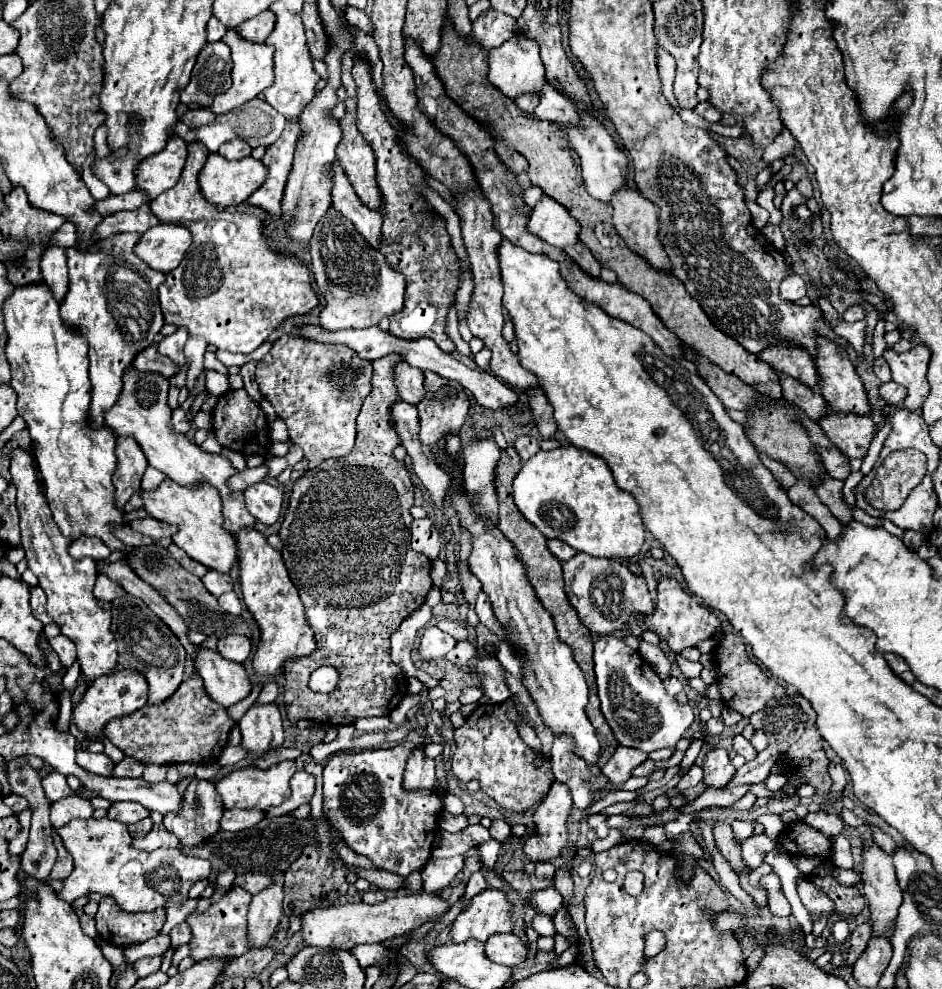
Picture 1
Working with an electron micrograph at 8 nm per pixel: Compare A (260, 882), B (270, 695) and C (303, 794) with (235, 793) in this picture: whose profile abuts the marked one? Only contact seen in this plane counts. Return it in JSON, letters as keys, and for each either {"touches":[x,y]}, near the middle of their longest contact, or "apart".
{"A":"apart","B":"apart","C":{"touches":[287,797]}}

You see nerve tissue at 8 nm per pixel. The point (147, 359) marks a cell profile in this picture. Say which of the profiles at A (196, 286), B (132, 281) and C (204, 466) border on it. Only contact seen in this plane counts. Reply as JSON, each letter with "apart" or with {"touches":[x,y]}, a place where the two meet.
{"A":"apart","B":{"touches":[139,351]},"C":{"touches":[150,371]}}

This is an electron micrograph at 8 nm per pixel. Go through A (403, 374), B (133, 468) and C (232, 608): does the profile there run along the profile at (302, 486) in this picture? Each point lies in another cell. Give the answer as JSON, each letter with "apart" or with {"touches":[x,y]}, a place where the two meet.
{"A":{"touches":[393,380]},"B":"apart","C":"apart"}

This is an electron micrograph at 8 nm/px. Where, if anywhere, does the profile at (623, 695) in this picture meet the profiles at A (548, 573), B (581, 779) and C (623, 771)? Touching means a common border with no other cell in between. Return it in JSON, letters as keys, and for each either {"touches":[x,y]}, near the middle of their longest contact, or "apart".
{"A":{"touches":[597,685]},"B":"apart","C":{"touches":[633,747]}}

